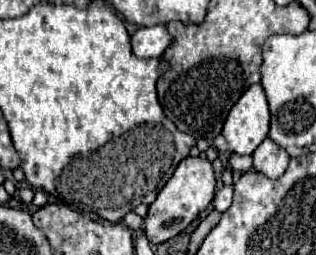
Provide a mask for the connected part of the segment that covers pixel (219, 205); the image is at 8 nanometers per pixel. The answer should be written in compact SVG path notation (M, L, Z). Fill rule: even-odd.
M224 186L222 190L218 190L216 192L216 198L214 198L214 208L216 210L226 210L228 206L230 206L230 202L232 202L232 186Z

